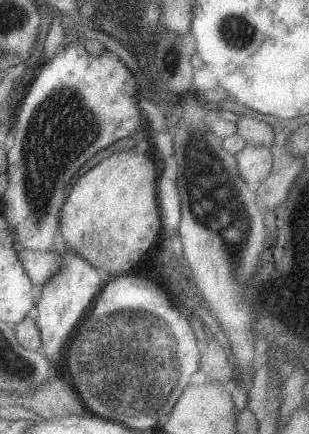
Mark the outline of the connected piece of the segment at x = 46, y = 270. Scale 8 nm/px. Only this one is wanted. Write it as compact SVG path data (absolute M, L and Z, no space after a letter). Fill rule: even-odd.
M22 249L17 257L34 283L34 287L44 287L50 279L54 279L54 275L64 265L62 255L57 252L34 253Z

